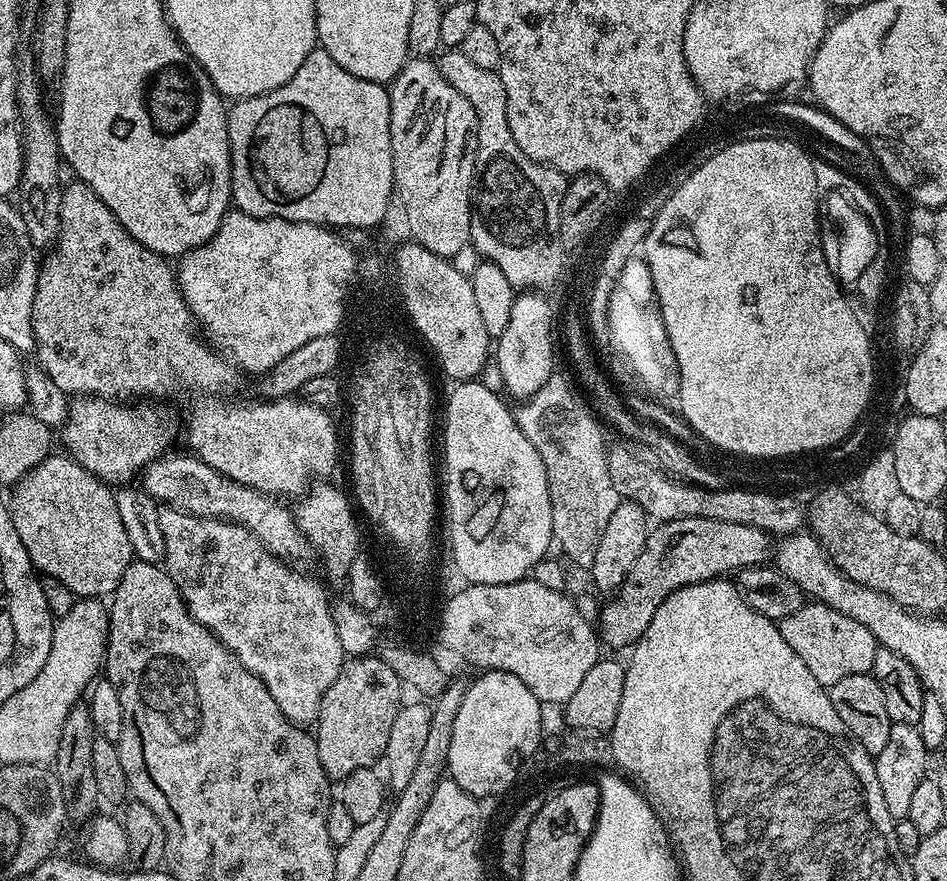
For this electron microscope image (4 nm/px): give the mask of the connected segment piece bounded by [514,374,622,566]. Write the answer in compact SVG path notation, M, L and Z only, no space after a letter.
M552 375L546 386L538 390L534 402L517 407L514 415L522 434L530 438L530 446L538 450L542 466L546 466L555 543L558 548L560 544L574 563L591 566L594 550L598 550L598 542L602 542L602 530L606 530L606 522L610 522L610 514L614 514L622 497L614 490L614 482L610 482L605 429L596 413L586 406L577 385L562 375Z

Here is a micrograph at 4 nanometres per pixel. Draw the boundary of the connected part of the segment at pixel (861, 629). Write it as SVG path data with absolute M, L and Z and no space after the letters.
M805 602L778 623L790 650L806 662L806 670L814 674L824 689L832 688L834 682L842 682L842 678L850 678L850 674L871 673L878 645L874 634L870 634L862 622L854 622L854 618L846 618L846 614L838 614L838 610L825 604Z

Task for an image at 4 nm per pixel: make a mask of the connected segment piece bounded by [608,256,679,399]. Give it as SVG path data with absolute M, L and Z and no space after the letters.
M635 256L626 262L621 276L616 279L610 296L608 326L610 345L628 362L643 388L656 398L677 397L679 387L676 384L660 386L662 366L672 366L677 359L662 322L650 268L643 257Z

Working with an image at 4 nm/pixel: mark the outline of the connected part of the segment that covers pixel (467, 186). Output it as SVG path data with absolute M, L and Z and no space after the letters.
M411 57L395 79L390 91L390 146L394 158L394 192L398 204L404 207L411 239L426 246L439 256L450 258L470 243L470 218L472 194L476 178L476 143L478 142L478 118L474 106L458 94L454 86L443 78L439 65L427 57Z

